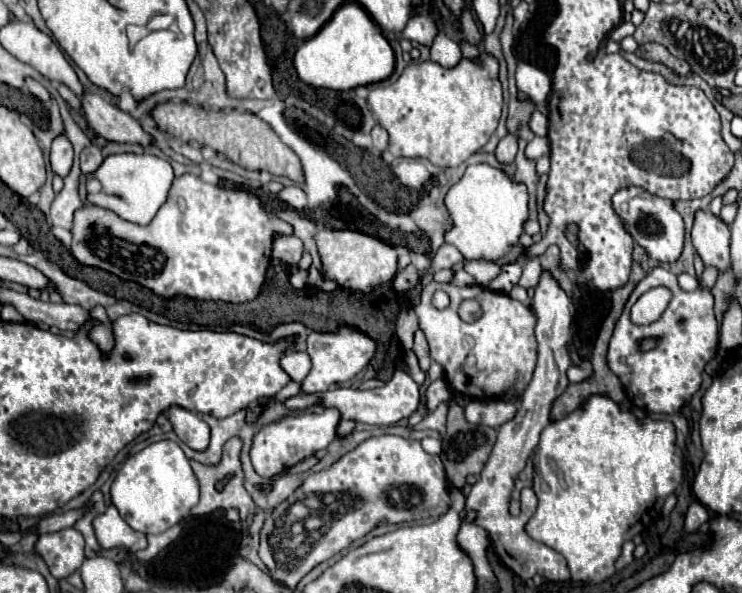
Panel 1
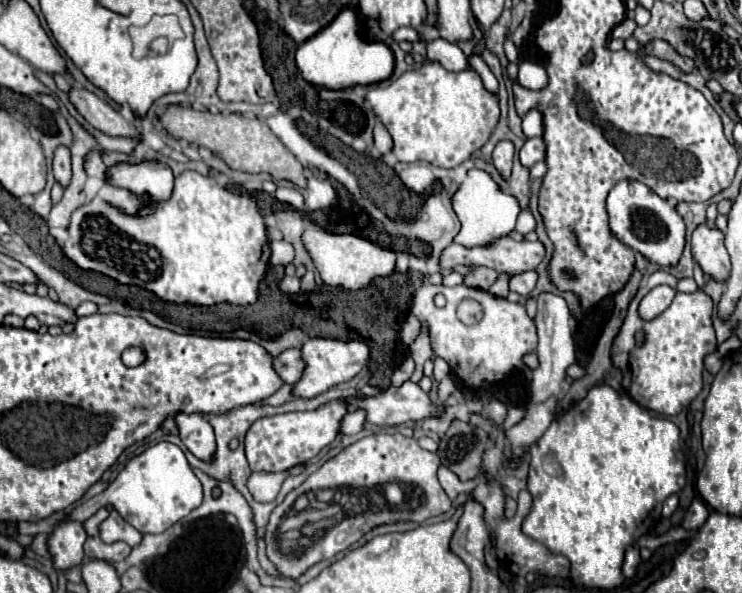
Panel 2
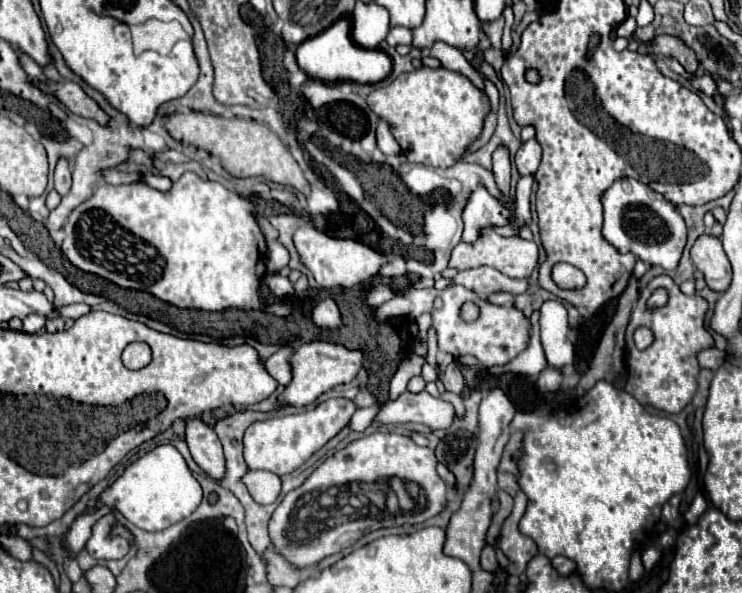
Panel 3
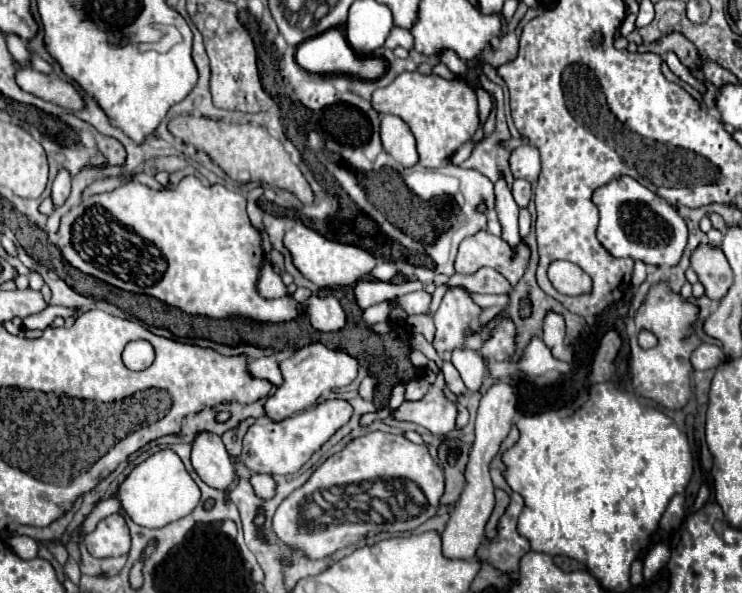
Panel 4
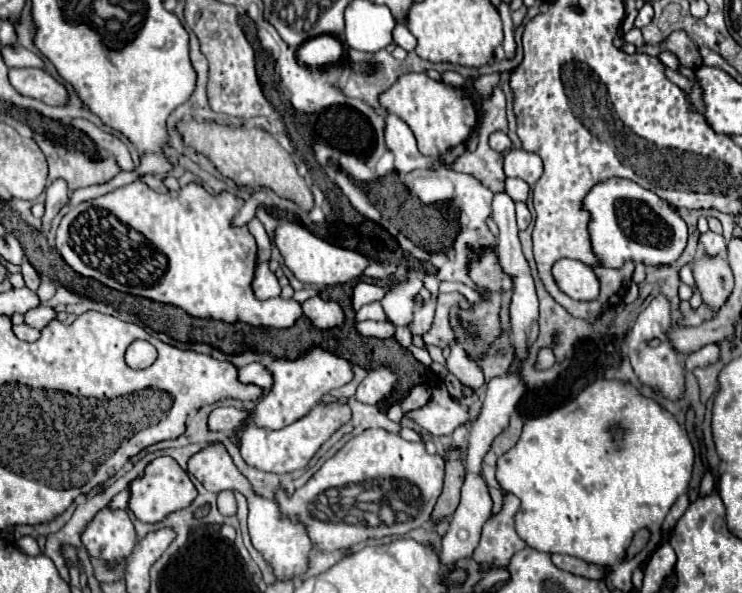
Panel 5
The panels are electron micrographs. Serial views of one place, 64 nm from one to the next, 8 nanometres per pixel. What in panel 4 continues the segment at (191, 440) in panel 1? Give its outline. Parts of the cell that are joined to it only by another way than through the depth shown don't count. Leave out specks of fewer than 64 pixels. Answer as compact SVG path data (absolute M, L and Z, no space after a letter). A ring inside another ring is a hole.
M202 432L192 444L192 468L210 488L226 490L236 480L236 470L224 442L216 434Z

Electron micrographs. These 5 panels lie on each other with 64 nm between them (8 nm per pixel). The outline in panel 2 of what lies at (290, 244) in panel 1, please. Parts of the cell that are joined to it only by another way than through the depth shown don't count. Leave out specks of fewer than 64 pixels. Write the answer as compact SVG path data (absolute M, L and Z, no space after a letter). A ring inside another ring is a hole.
M274 240L270 242L270 264L276 266L276 264L290 264L294 260L294 252L292 252L292 246L286 244L284 240Z

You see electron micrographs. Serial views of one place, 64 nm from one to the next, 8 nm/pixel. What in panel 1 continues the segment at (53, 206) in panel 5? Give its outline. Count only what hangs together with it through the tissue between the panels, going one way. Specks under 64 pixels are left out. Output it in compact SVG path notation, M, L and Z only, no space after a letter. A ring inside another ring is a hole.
M58 136L52 142L52 150L50 150L50 166L52 166L52 170L58 176L66 178L70 168L72 168L72 156L74 156L74 152L72 152L72 144L68 142L68 138Z

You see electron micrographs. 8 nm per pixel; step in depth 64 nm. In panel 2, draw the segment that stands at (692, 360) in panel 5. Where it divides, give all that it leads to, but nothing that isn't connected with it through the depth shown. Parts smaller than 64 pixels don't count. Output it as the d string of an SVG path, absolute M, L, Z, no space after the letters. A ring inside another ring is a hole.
M718 352L706 354L706 356L704 356L704 368L706 368L710 374L716 374L716 372L722 368L722 356L720 356Z

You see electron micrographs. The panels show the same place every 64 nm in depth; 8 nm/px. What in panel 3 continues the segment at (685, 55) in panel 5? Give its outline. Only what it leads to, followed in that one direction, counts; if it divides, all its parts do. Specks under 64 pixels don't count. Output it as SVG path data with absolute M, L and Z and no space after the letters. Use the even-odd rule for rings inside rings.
M656 36L652 42L642 44L640 50L648 50L656 56L674 56L688 72L696 74L700 68L700 62L692 48L688 48L680 38L676 36Z

